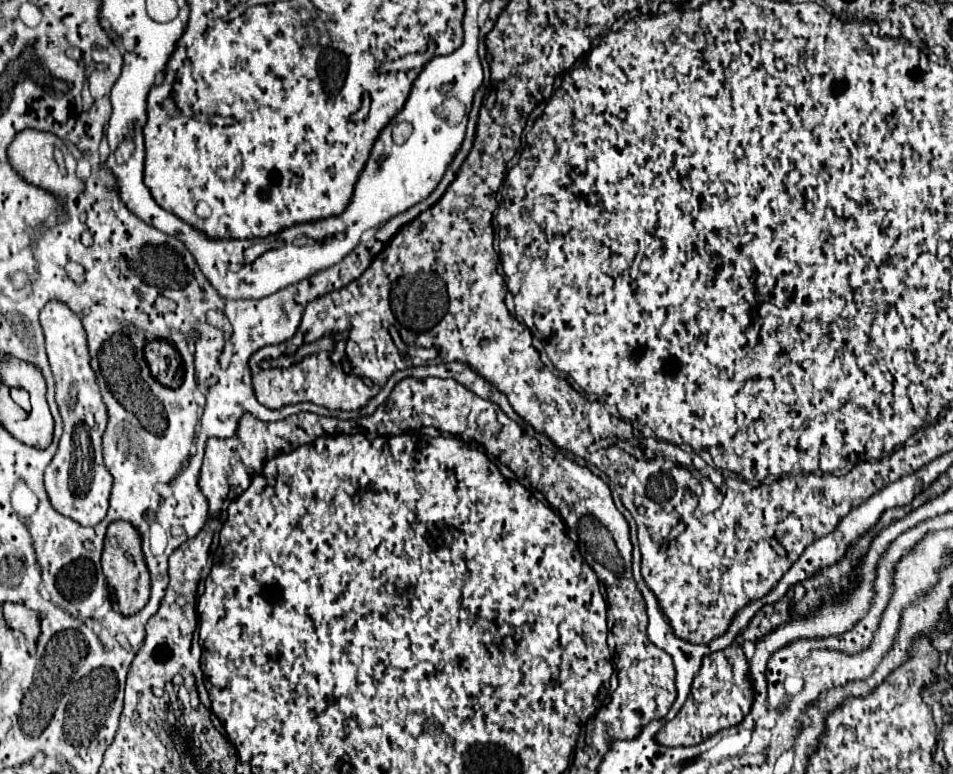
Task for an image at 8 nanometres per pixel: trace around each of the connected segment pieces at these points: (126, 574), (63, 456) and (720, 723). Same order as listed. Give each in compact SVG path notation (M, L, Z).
M113 521L107 527L105 549L101 556L102 571L113 589L113 599L123 615L141 611L149 601L149 571L141 551L141 537L129 521Z
M49 301L41 309L41 325L47 341L47 357L57 383L57 405L65 423L57 453L45 469L45 489L51 505L61 515L77 521L79 525L97 525L107 513L113 477L105 469L101 455L107 407L103 403L95 371L91 369L87 335L81 319L67 303L61 301Z
M767 619L755 621L755 623L751 621L751 625L747 625L747 629L743 629L743 633L739 635L737 645L731 643L727 649L709 653L707 657L703 657L701 669L693 679L687 701L683 703L679 713L671 721L667 721L663 725L663 729L659 729L659 737L655 737L655 741L659 741L659 745L667 745L667 747L697 745L721 729L739 725L743 721L743 717L749 713L751 703L753 703L753 685L749 681L749 665L747 665L747 657L741 651L741 641L745 641L745 639L755 641L763 633L767 633L775 627L777 625L767 625Z

